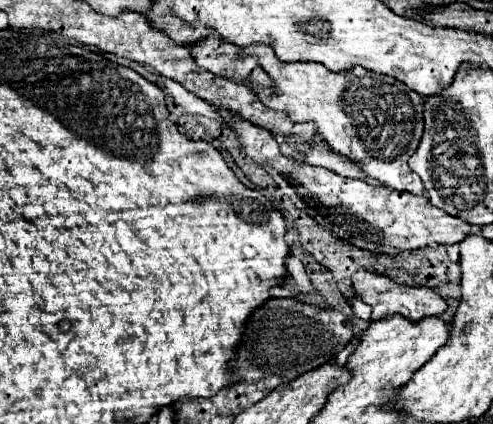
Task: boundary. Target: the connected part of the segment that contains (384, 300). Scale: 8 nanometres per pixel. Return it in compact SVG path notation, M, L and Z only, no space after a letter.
M359 269L353 273L351 277L353 281L353 289L355 293L367 303L371 305L373 313L371 313L371 319L383 319L387 315L393 315L393 313L401 313L405 315L407 319L423 319L427 315L441 315L445 309L447 309L447 303L441 295L437 295L433 289L429 287L409 287L409 285L399 285L383 275L377 275L377 273L371 273L367 269Z

